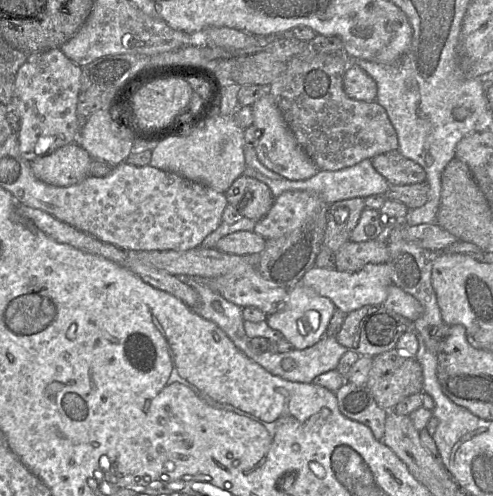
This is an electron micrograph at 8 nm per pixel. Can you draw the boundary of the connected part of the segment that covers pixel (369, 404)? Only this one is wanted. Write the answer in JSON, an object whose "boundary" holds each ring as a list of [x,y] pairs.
{"boundary":[[[345,381],[335,394],[340,412],[369,427],[374,437],[383,442],[389,411],[379,407],[366,384],[356,385]]]}

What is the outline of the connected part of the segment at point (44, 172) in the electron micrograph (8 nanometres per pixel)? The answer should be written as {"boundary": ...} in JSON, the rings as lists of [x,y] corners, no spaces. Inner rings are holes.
{"boundary":[[[77,142],[30,161],[31,170],[41,181],[55,186],[69,186],[91,176],[90,154]]]}

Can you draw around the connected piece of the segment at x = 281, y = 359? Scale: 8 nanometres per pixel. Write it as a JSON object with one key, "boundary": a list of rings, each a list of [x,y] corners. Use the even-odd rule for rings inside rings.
{"boundary":[[[325,335],[316,344],[303,350],[292,349],[285,353],[254,352],[253,358],[249,359],[284,380],[312,383],[318,375],[335,370],[347,351],[335,337]]]}

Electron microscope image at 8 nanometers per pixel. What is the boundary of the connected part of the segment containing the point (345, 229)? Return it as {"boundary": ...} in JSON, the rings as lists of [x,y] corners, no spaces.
{"boundary":[[[354,197],[330,204],[327,226],[323,239],[324,248],[335,253],[350,235],[365,209],[364,198]]]}

